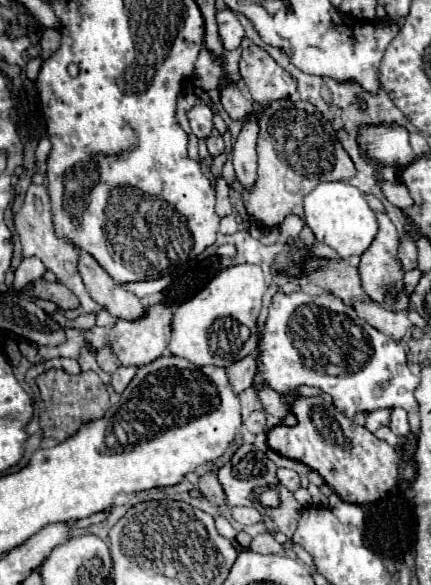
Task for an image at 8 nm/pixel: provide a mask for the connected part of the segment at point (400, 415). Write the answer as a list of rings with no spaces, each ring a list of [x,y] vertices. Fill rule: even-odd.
[[[392,409],[390,429],[392,429],[398,437],[406,437],[406,435],[410,433],[410,427],[408,427],[408,413],[406,413],[404,409]]]

